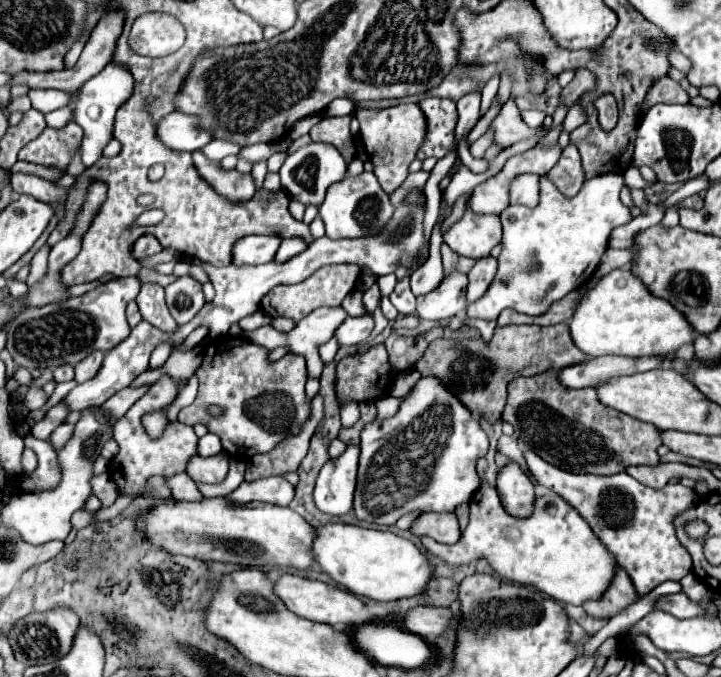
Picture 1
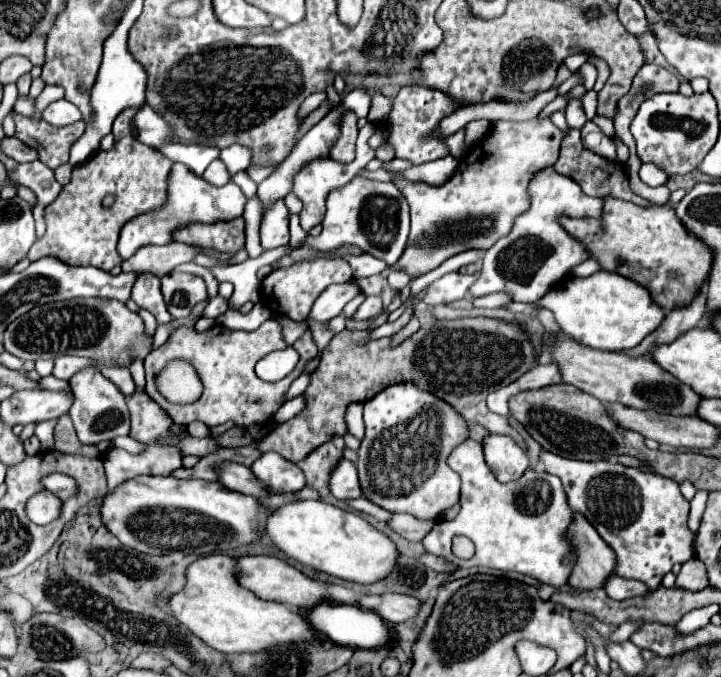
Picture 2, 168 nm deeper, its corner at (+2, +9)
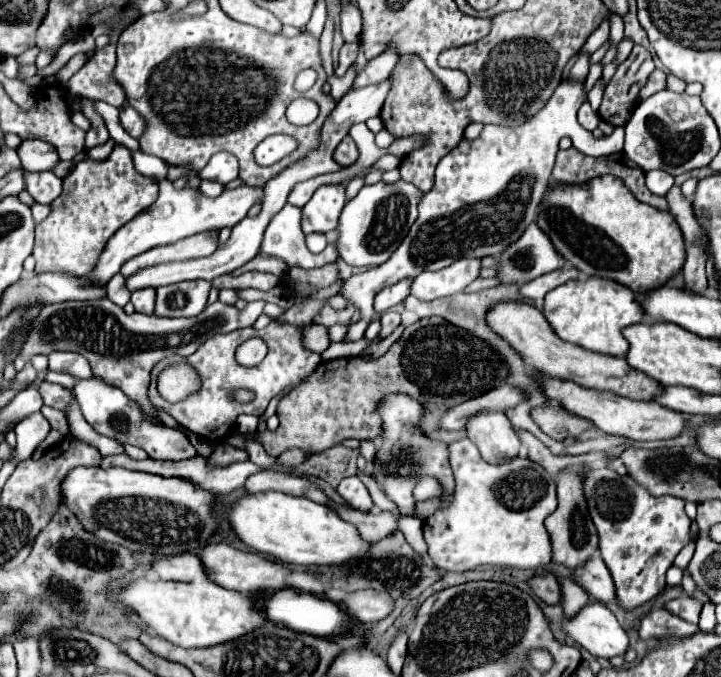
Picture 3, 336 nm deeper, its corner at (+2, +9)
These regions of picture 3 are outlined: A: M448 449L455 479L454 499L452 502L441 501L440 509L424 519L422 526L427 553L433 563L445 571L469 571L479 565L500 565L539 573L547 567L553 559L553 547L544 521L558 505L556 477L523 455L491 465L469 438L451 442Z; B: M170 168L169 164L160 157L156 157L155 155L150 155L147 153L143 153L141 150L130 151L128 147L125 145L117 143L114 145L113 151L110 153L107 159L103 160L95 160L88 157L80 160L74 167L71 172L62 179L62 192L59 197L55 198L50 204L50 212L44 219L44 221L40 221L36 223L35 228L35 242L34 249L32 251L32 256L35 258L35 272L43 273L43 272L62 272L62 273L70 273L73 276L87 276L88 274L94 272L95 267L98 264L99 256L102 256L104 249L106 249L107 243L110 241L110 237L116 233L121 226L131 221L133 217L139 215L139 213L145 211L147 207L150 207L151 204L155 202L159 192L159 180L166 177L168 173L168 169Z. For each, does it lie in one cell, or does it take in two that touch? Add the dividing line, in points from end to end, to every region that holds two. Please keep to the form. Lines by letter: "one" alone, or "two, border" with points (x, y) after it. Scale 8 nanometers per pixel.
A: one
B: two, border (133, 152), (132, 161), (134, 168), (138, 172), (154, 176), (158, 180)

